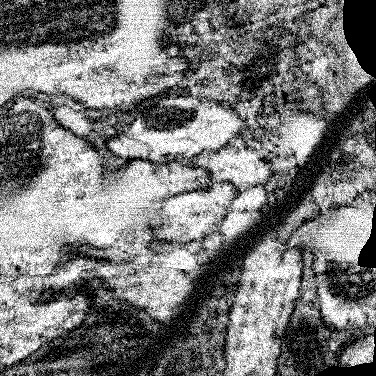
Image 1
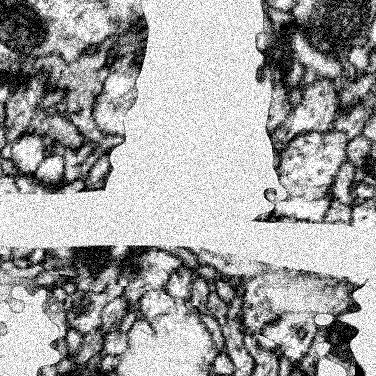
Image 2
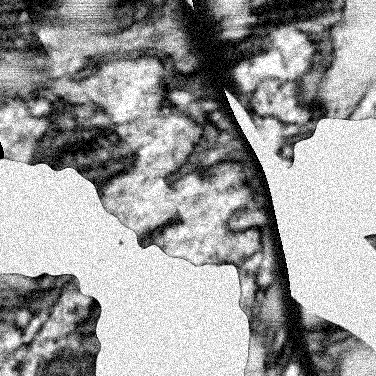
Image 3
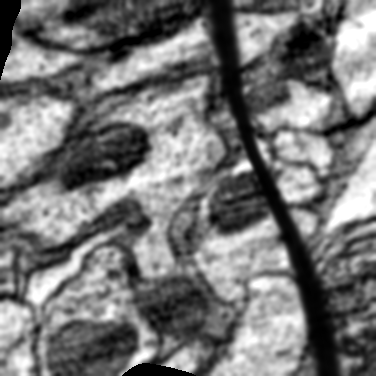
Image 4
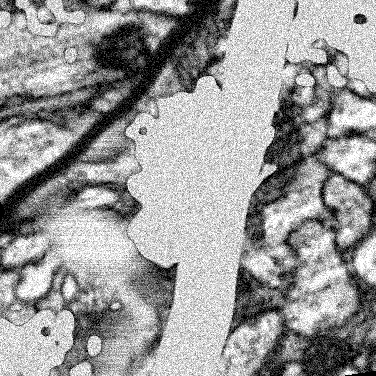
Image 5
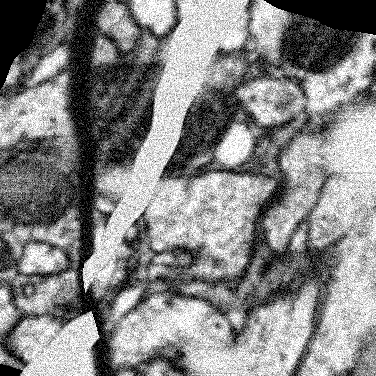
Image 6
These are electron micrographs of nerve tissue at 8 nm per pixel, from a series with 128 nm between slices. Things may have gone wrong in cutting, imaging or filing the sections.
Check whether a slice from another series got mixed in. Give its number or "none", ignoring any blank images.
2

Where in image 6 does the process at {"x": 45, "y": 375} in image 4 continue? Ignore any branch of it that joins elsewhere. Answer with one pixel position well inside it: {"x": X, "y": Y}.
{"x": 43, "y": 198}

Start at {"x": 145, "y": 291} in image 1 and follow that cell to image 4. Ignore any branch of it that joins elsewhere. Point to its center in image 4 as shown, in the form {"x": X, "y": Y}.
{"x": 225, "y": 256}

